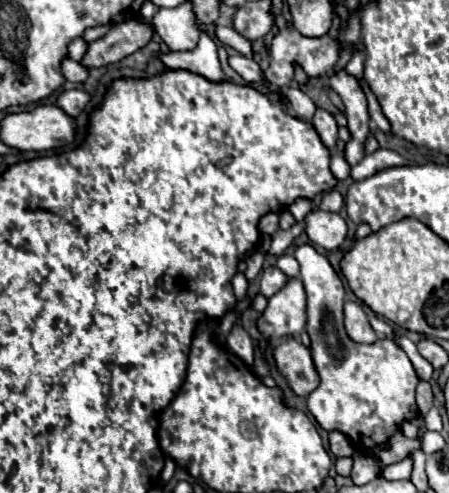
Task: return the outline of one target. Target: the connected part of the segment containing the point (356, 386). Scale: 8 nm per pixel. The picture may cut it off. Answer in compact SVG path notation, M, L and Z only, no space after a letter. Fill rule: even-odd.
M308 244L298 246L294 256L300 262L300 280L308 294L306 330L320 374L320 386L308 396L308 410L326 432L338 430L348 436L358 452L388 446L400 424L418 416L414 390L420 378L406 352L394 340L378 338L374 344L352 342L342 318L344 286L330 262Z

